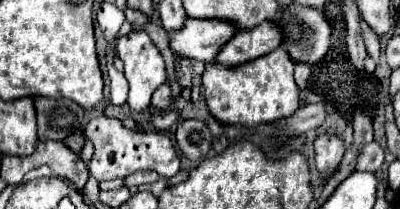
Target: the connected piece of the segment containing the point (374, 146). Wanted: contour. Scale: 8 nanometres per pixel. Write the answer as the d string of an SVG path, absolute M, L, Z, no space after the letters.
M371 142L367 144L361 154L359 154L359 162L357 162L357 170L367 170L367 172L375 172L381 164L383 164L383 148L379 142Z

